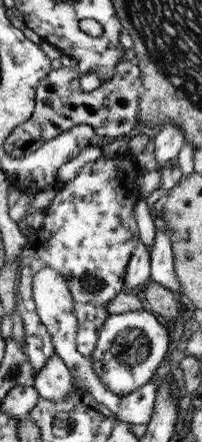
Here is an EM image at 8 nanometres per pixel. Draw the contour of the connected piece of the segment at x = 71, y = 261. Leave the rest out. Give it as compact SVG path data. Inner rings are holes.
M99 158L84 165L77 177L60 190L44 211L43 228L34 231L18 257L23 268L16 301L25 328L27 357L34 367L34 375L41 371L55 355L55 345L46 323L43 323L33 296L33 279L43 268L56 269L63 274L73 296L77 317L77 351L90 358L97 347L103 325L110 319L107 305L125 288L125 267L134 256L140 242L135 221L135 199L139 171L129 158ZM127 169L127 173L125 173Z

